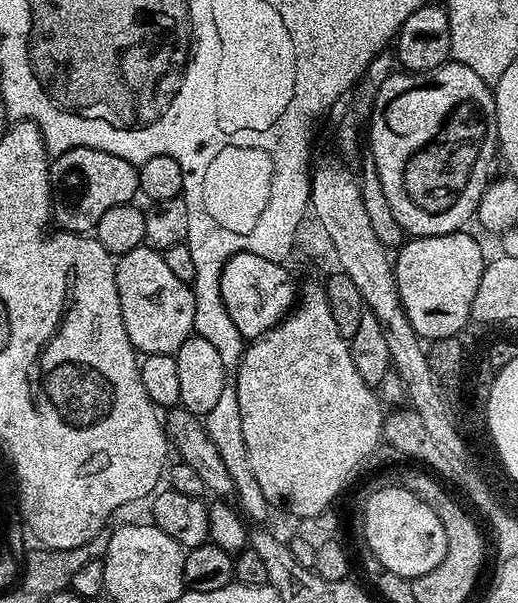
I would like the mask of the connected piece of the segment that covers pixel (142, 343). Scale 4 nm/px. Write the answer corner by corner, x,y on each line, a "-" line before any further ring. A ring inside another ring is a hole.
141,246
116,260
118,298
122,302
122,322
137,353
174,354
193,335
196,293
166,266
157,249

